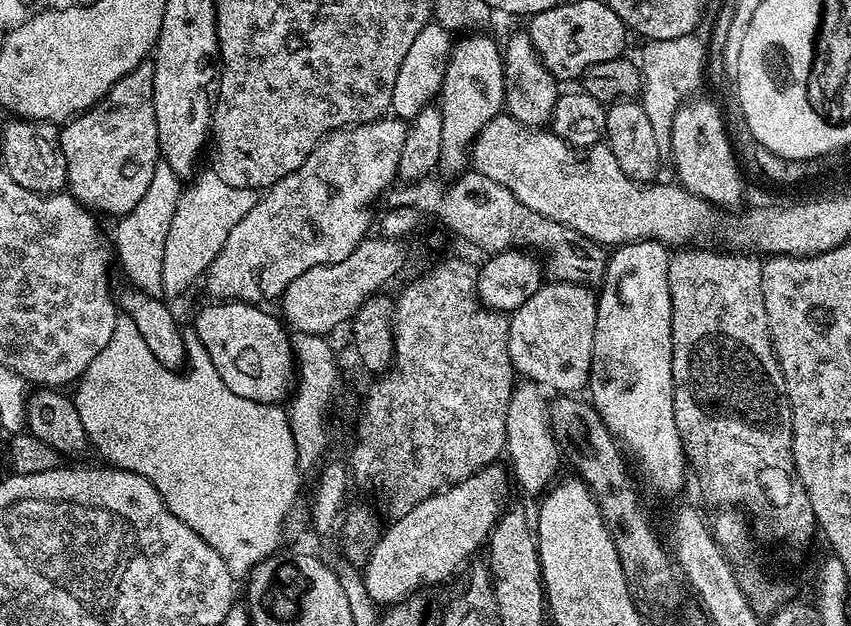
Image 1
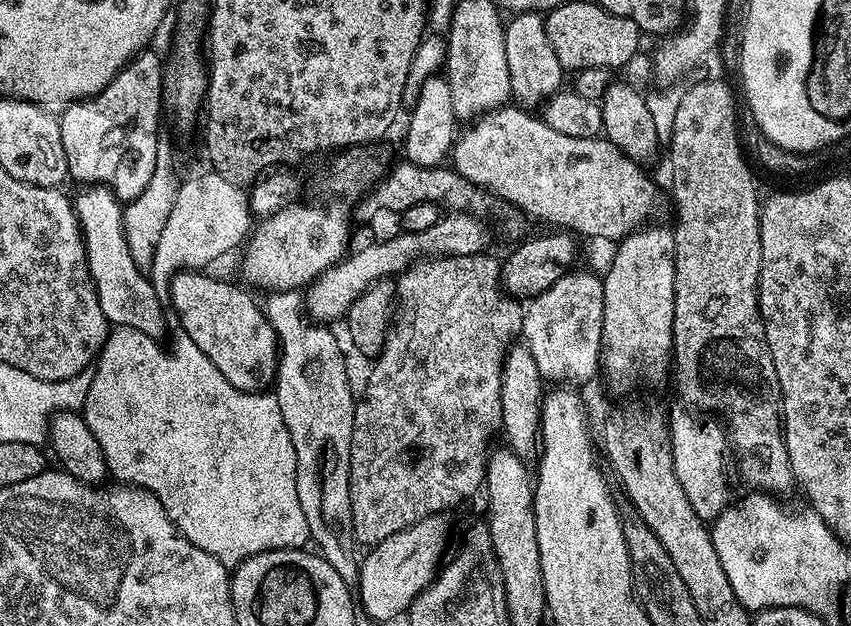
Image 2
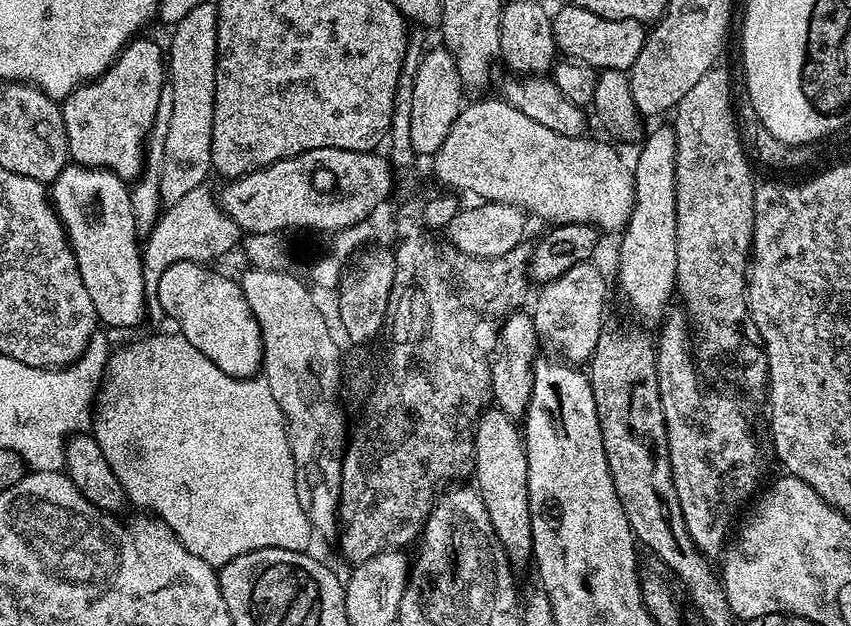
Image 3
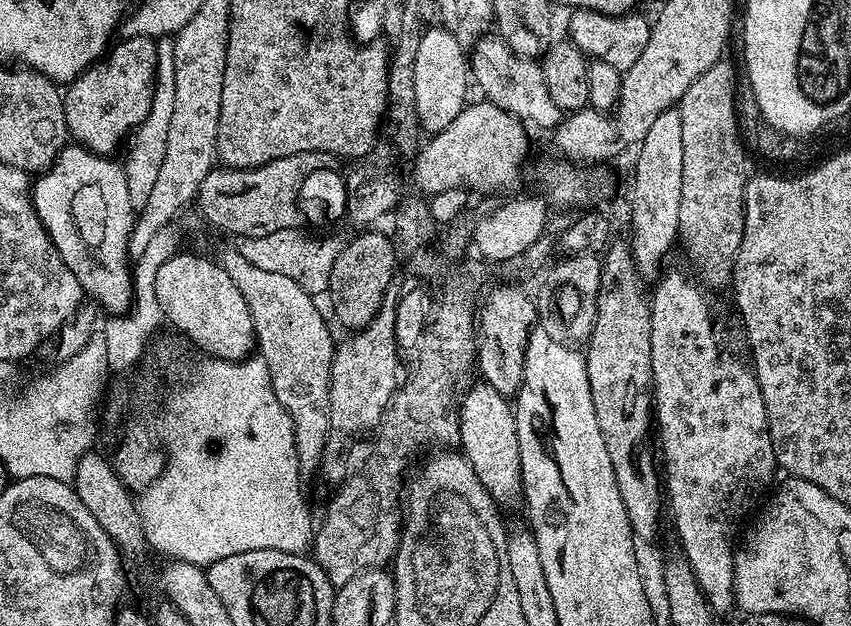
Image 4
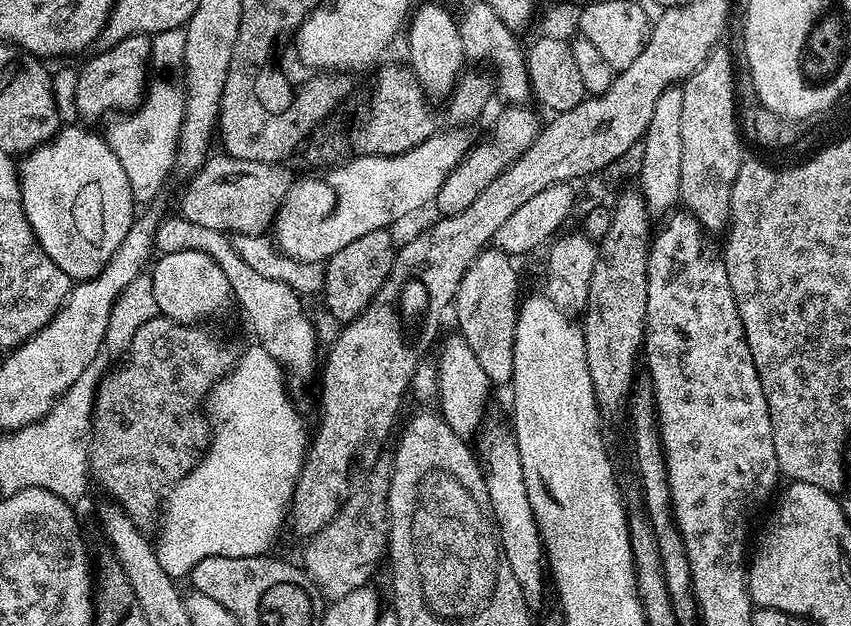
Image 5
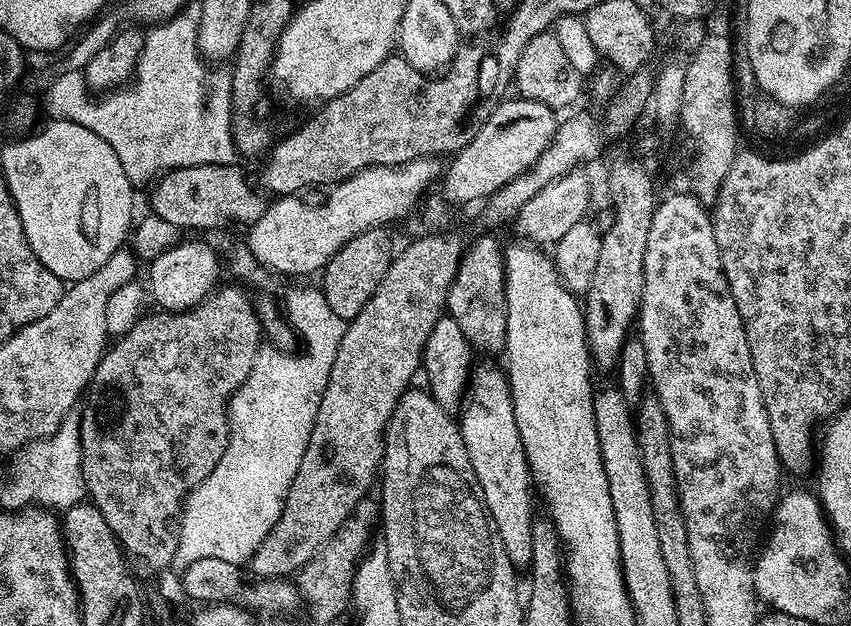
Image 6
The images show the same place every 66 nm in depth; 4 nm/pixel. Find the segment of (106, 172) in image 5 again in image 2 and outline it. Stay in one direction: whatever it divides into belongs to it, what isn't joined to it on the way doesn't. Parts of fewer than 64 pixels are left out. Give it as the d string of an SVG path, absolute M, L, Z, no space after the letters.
M84 186L74 196L76 217L80 223L80 233L84 235L84 249L88 259L88 273L92 275L92 284L98 294L98 306L102 306L102 314L112 326L127 326L147 336L163 337L164 308L160 305L161 293L156 292L145 269L140 268L134 258L130 258L130 246L126 246L124 237L124 210L122 201L108 188Z

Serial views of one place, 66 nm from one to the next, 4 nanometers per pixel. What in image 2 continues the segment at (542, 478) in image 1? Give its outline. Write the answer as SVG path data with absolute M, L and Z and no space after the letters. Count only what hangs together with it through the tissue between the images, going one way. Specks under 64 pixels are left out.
M516 342L507 349L504 369L501 378L501 424L502 434L508 438L507 447L516 452L521 460L528 462L537 455L540 443L540 411L544 405L545 381L542 379L538 366L534 366L534 358L523 342Z

